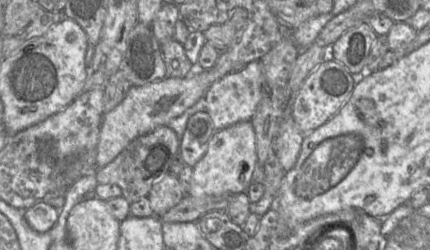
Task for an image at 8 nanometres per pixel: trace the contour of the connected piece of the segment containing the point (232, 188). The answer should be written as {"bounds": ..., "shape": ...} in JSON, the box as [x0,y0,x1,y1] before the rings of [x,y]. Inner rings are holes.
{"bounds":[186,120,256,198],"shape":[[[251,120],[218,130],[211,137],[205,155],[193,167],[191,186],[186,194],[200,198],[244,193],[252,183],[256,165],[256,135]]]}

